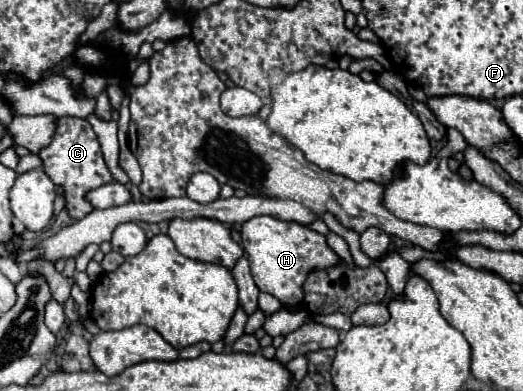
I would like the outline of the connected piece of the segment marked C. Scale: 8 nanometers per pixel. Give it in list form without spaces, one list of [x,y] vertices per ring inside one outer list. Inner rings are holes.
[[[57,118],[57,128],[53,134],[51,144],[39,150],[37,154],[43,160],[45,174],[55,182],[55,186],[63,188],[65,208],[73,220],[85,218],[89,212],[93,212],[93,204],[87,200],[87,192],[95,190],[103,184],[111,184],[111,172],[107,164],[103,162],[101,144],[91,128],[91,124],[83,118]]]

